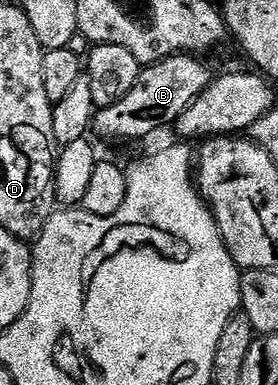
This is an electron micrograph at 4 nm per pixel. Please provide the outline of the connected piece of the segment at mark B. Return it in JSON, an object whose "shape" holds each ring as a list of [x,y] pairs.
{"shape":[[[172,54],[160,62],[147,63],[134,80],[134,88],[118,104],[97,109],[95,133],[104,138],[148,138],[159,126],[171,127],[212,82],[214,71],[204,61],[194,54]]]}

